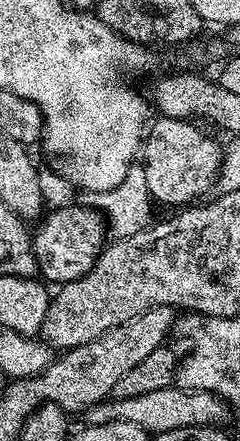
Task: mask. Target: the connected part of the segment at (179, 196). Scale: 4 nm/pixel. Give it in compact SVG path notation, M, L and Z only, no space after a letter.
M161 116L152 121L147 135L143 141L143 167L147 174L147 190L154 201L161 204L177 204L176 206L189 206L194 203L196 196L204 194L208 188L214 187L222 162L222 145L217 145L205 132L196 128L196 123L188 119Z

